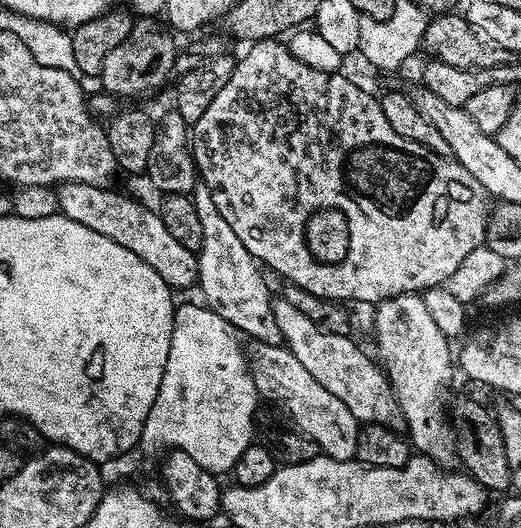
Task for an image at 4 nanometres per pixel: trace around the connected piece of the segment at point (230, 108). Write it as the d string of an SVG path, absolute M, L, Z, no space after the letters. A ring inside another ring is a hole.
M269 39L258 41L247 46L234 67L234 75L226 79L226 87L214 95L210 107L202 114L190 129L190 152L196 163L199 180L210 191L218 211L222 211L222 219L230 223L234 235L242 239L242 247L265 270L273 269L285 282L310 291L310 295L318 295L327 301L349 303L348 301L372 301L379 303L387 297L396 297L399 293L420 293L425 289L443 286L454 273L455 268L478 246L485 244L484 236L488 226L490 198L487 191L452 157L443 157L410 139L406 139L390 123L386 123L386 115L382 115L382 107L375 96L371 97L360 85L355 85L348 77L340 73L327 73L324 69L315 69L304 61L299 61L286 46L283 40ZM316 205L340 205L340 210L348 213L348 221L352 221L352 253L348 253L348 261L344 265L336 265L336 269L320 269L309 252L304 251L304 241L300 241L300 225L304 225L304 217L308 217L308 209L316 209Z

